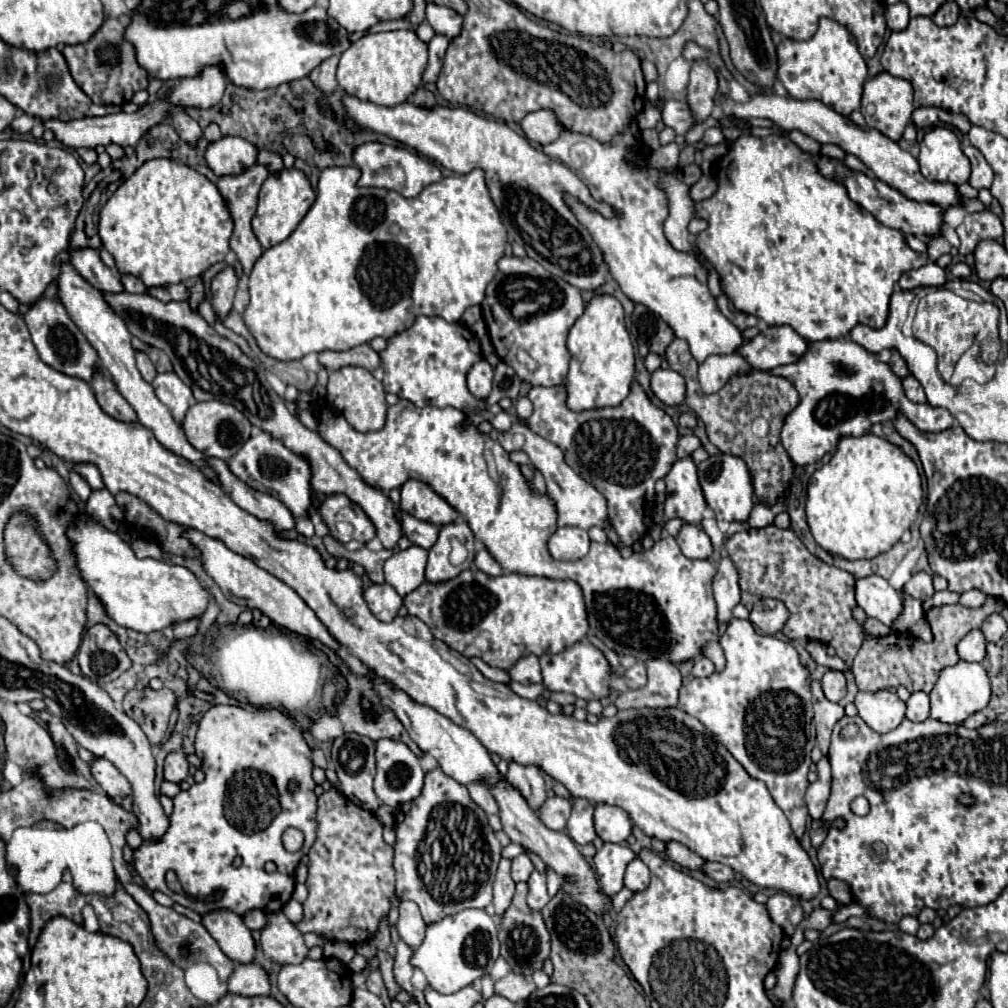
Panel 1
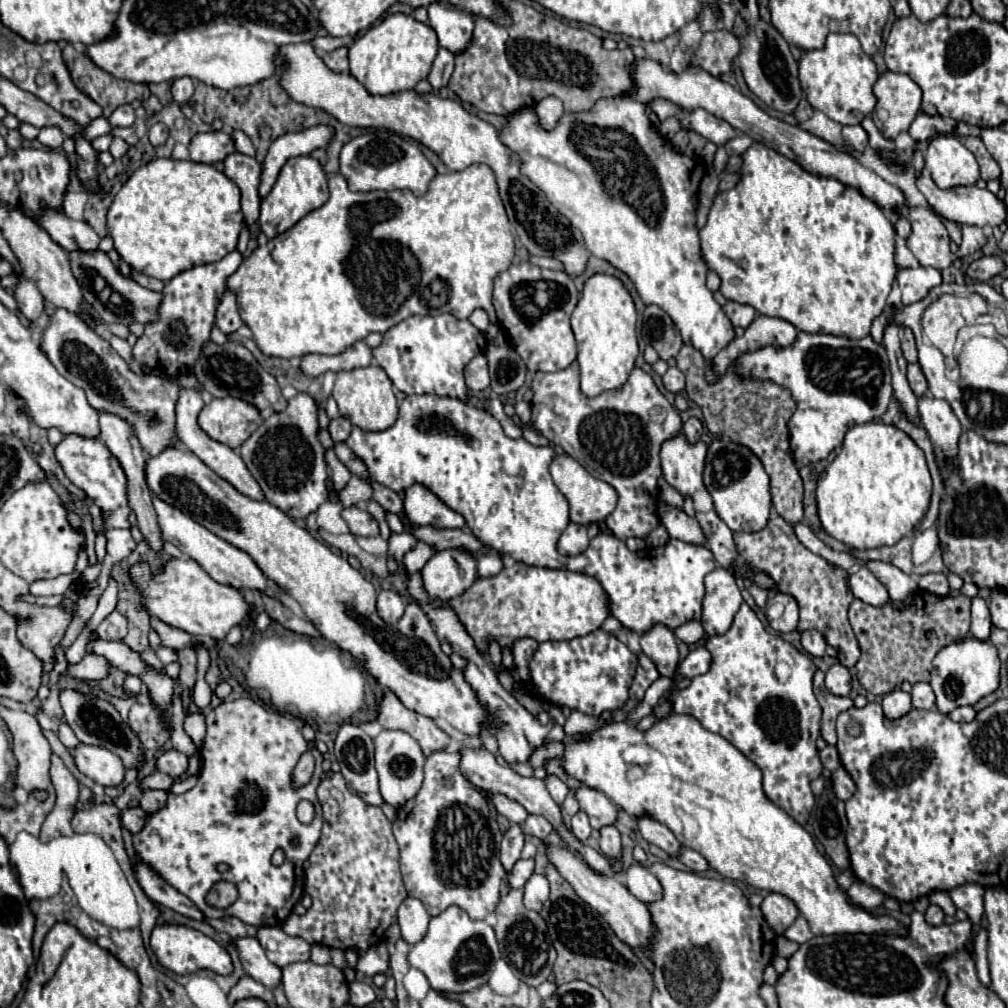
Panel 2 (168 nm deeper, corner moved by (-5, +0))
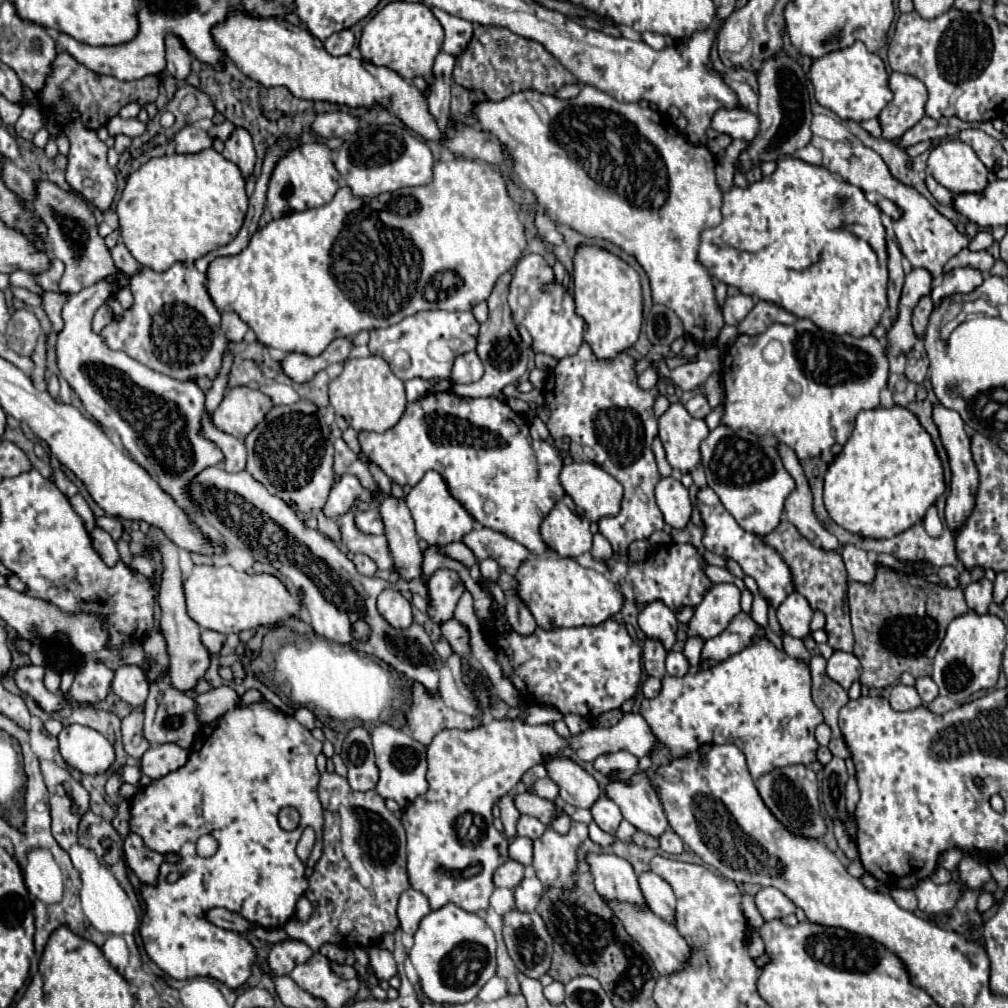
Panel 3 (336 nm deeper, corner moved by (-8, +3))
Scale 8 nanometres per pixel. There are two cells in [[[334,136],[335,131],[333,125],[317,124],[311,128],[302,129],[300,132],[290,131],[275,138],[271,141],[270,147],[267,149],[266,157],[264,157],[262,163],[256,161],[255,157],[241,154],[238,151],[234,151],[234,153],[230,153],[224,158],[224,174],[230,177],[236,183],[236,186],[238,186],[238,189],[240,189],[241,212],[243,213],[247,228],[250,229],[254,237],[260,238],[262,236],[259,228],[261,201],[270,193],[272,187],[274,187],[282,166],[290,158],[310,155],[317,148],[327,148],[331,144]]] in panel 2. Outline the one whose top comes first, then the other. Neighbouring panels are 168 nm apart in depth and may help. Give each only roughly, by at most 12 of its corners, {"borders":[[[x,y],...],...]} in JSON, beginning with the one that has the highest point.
{"borders":[[[333,125],[287,132],[270,143],[262,164],[262,201],[286,161],[327,148]],[[234,151],[224,174],[241,193],[247,228],[260,238],[258,194],[262,164]]]}

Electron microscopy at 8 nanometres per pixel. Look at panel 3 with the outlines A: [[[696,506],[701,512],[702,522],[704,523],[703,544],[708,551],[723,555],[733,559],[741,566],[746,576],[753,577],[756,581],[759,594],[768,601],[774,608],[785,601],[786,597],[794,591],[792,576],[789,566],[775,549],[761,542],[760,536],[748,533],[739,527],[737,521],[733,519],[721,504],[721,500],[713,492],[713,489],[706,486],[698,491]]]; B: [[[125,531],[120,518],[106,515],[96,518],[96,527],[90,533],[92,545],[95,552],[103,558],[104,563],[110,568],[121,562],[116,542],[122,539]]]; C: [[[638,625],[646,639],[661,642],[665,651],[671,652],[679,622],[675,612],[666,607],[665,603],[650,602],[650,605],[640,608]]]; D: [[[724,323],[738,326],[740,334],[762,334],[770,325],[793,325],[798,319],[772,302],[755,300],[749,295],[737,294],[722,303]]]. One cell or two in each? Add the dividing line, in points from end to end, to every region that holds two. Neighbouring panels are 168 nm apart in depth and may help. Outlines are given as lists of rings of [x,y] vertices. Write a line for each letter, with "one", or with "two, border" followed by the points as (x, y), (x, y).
A: one
B: two, border (96, 526), (103, 528), (116, 541)
C: one
D: two, border (755, 300), (754, 305), (738, 325)

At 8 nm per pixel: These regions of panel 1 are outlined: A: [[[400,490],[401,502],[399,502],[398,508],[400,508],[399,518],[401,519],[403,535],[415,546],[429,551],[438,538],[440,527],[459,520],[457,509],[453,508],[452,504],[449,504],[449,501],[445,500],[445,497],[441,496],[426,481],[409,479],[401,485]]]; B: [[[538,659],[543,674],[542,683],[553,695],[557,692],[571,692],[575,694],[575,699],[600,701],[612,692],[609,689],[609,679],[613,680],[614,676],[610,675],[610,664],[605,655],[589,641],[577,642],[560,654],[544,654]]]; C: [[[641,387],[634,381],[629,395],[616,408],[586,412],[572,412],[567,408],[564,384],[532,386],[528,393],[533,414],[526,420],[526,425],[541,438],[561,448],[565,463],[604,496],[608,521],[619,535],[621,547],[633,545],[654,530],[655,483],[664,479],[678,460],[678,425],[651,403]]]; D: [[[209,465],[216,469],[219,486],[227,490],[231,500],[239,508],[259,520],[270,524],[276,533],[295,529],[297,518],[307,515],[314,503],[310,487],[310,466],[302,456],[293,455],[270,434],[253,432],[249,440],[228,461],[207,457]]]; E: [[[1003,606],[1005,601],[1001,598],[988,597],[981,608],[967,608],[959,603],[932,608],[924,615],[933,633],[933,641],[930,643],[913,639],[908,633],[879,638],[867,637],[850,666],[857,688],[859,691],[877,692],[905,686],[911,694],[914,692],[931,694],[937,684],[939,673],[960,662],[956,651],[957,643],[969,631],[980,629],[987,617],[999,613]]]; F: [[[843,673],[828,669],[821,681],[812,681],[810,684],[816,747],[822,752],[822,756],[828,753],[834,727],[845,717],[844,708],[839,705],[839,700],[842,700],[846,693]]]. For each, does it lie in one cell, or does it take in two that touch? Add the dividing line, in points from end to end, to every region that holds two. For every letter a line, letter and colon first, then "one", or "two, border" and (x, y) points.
A: two, border (400, 511), (406, 511), (419, 519), (429, 521), (439, 527)
B: one
C: one
D: two, border (228, 461), (228, 469), (233, 474), (254, 490), (276, 497), (296, 518)
E: one
F: two, border (820, 681), (824, 695), (830, 701), (838, 703)

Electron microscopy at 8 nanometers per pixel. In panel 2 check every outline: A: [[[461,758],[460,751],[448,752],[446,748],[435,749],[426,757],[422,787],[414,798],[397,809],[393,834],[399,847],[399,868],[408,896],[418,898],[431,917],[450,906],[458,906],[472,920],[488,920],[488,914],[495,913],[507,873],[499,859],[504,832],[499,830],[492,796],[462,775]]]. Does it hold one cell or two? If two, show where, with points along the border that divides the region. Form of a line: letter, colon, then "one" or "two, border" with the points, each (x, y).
A: one

